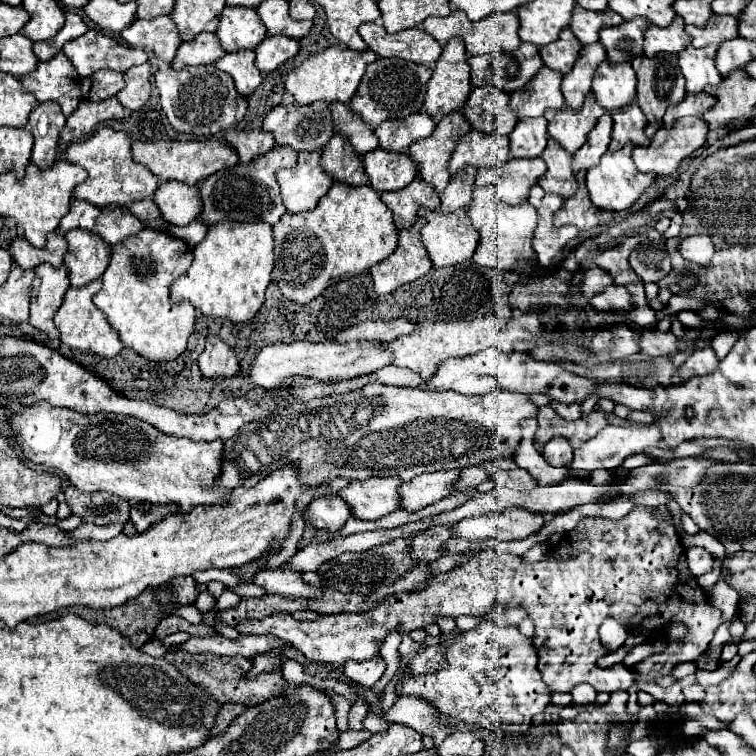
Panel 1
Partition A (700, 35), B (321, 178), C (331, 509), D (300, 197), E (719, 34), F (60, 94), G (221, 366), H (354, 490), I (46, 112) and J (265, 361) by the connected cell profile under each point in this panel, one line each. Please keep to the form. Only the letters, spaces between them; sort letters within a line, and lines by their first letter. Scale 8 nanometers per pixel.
A E
B D
C
F
G
H
I
J

